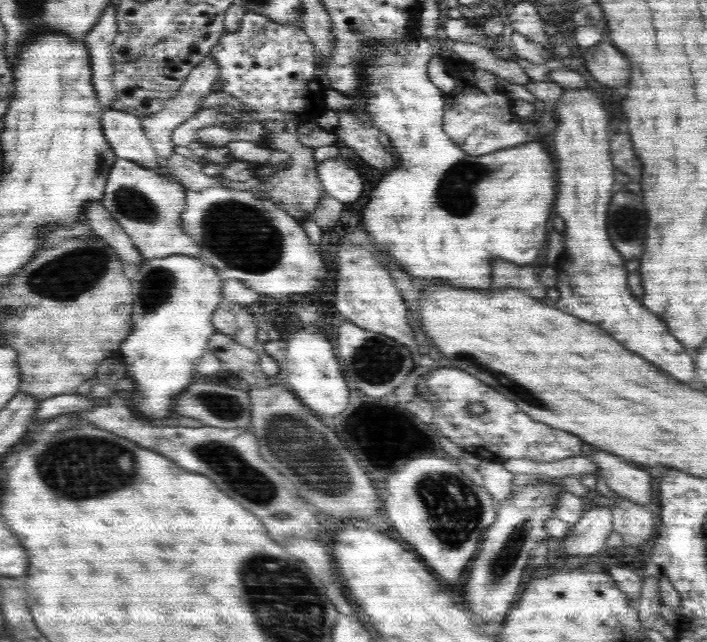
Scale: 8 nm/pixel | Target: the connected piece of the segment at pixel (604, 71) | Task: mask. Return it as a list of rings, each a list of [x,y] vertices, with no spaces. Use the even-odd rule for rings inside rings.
[[[606,40],[585,48],[581,62],[589,70],[589,74],[606,86],[622,88],[628,84],[628,68],[632,66],[628,64],[628,58]]]

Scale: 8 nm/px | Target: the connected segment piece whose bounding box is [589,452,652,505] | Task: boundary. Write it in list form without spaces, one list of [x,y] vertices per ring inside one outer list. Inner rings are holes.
[[[592,452],[589,458],[596,463],[598,474],[604,476],[610,492],[642,505],[652,500],[652,478],[646,470],[608,452]]]

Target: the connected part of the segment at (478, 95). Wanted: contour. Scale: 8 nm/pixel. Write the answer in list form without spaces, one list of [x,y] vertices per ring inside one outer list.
[[[466,62],[452,69],[455,87],[445,95],[442,127],[449,140],[471,156],[483,156],[495,151],[508,149],[528,142],[528,131],[522,127],[523,119],[512,111],[516,100],[507,96],[497,86],[496,73],[466,65]]]

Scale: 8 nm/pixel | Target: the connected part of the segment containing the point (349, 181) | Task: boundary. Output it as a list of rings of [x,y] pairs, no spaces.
[[[324,160],[317,164],[317,174],[325,192],[344,204],[355,203],[364,190],[363,164],[345,163],[344,160]]]

